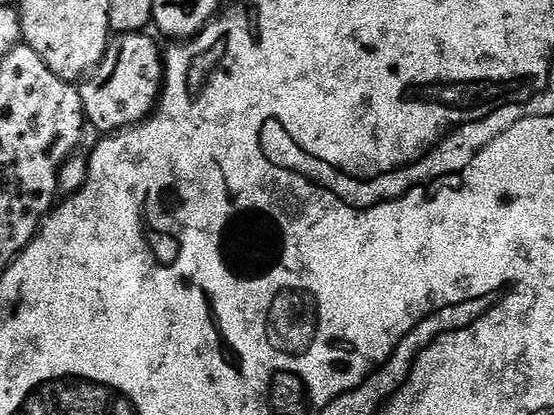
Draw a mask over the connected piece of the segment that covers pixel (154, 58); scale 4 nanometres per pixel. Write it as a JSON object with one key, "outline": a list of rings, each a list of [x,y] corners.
{"outline":[[[141,32],[139,34],[116,34],[115,37],[111,39],[108,43],[108,47],[106,48],[106,52],[104,53],[104,59],[97,64],[96,69],[92,71],[91,74],[88,75],[87,78],[83,79],[79,83],[78,89],[80,91],[80,95],[82,96],[82,108],[84,109],[84,116],[89,127],[92,126],[96,130],[101,130],[99,133],[101,135],[107,136],[110,134],[117,133],[122,130],[127,130],[130,126],[139,126],[140,123],[144,122],[148,118],[151,118],[152,111],[156,109],[160,104],[160,95],[164,93],[164,60],[165,55],[160,54],[160,46],[155,42],[154,39],[151,38],[151,33]]]}

